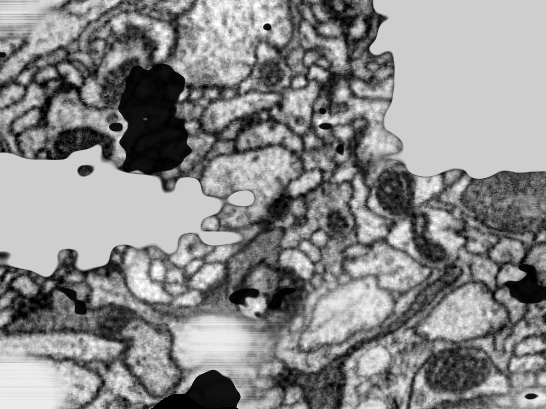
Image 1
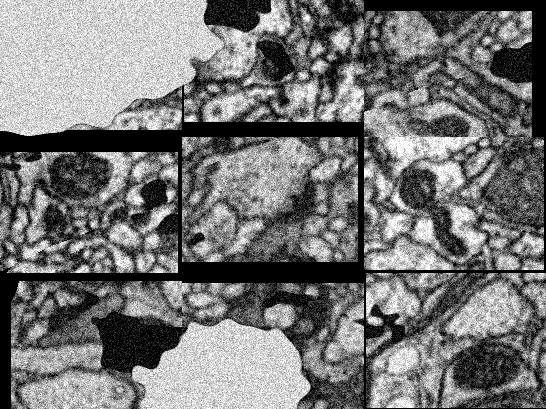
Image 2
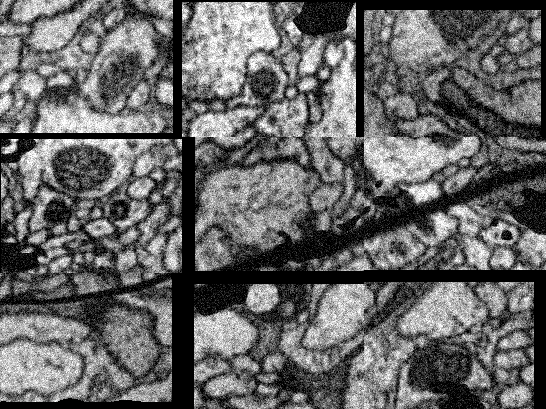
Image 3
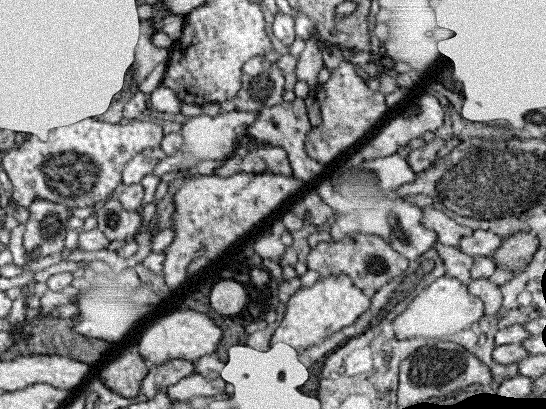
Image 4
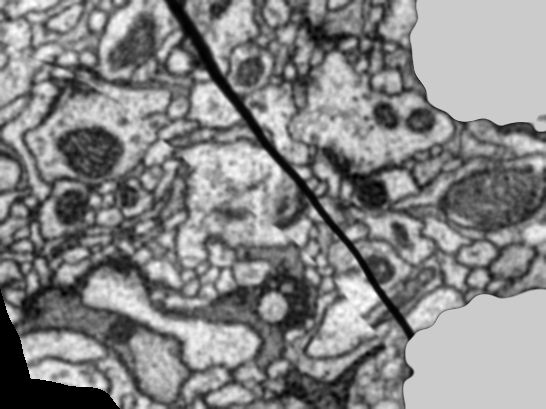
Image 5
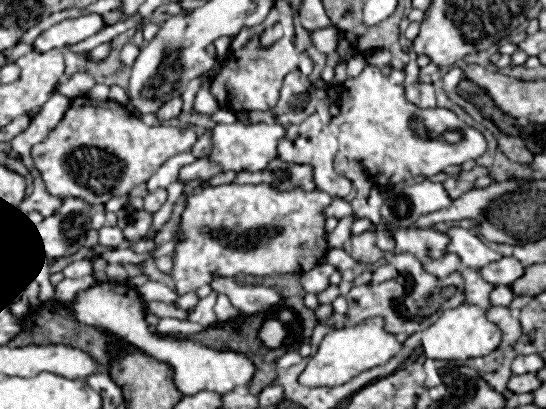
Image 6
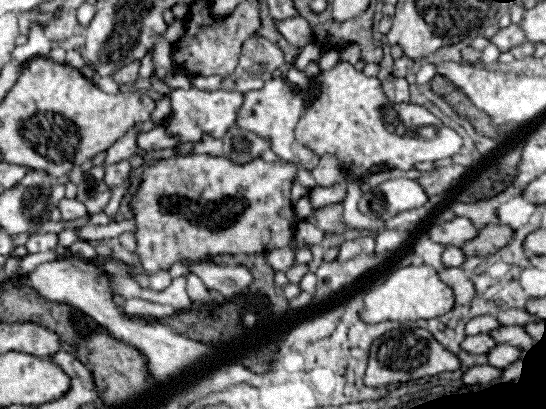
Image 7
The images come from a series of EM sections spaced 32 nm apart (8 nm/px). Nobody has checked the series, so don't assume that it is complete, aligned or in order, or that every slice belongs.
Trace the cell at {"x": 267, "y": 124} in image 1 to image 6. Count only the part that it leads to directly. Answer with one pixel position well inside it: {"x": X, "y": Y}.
{"x": 280, "y": 174}

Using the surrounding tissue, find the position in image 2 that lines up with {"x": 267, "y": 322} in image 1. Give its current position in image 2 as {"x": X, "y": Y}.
{"x": 294, "y": 332}

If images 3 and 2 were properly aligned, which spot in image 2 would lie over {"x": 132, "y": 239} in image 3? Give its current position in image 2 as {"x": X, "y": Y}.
{"x": 151, "y": 244}

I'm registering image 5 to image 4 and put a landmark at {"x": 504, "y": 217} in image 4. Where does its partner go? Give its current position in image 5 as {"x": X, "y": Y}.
{"x": 504, "y": 228}

